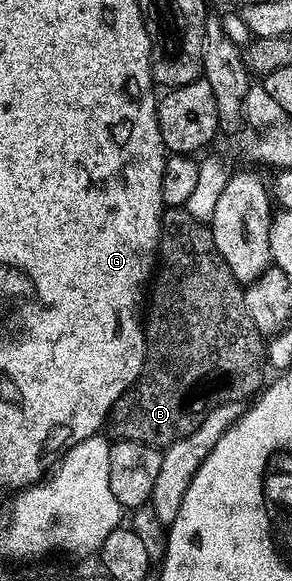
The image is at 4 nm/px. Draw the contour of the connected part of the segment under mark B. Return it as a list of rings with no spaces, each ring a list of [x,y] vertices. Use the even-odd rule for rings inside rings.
[[[168,209],[160,216],[158,270],[155,272],[154,282],[150,287],[150,295],[151,291],[152,304],[149,307],[147,304],[146,318],[142,323],[144,329],[144,367],[140,370],[140,375],[135,383],[125,393],[124,398],[112,406],[112,412],[108,414],[106,420],[106,427],[107,430],[110,429],[116,434],[117,440],[138,441],[157,449],[163,449],[174,441],[194,433],[194,429],[198,429],[198,425],[202,425],[202,421],[206,421],[208,414],[214,409],[218,409],[218,405],[243,404],[245,401],[251,400],[261,390],[262,384],[265,382],[264,369],[266,370],[266,367],[262,362],[262,343],[260,347],[262,335],[257,331],[254,321],[250,319],[250,314],[246,311],[245,288],[234,277],[234,273],[230,273],[230,265],[226,265],[226,261],[222,261],[222,253],[218,253],[218,245],[214,245],[211,226],[207,222],[195,219],[186,209]]]

